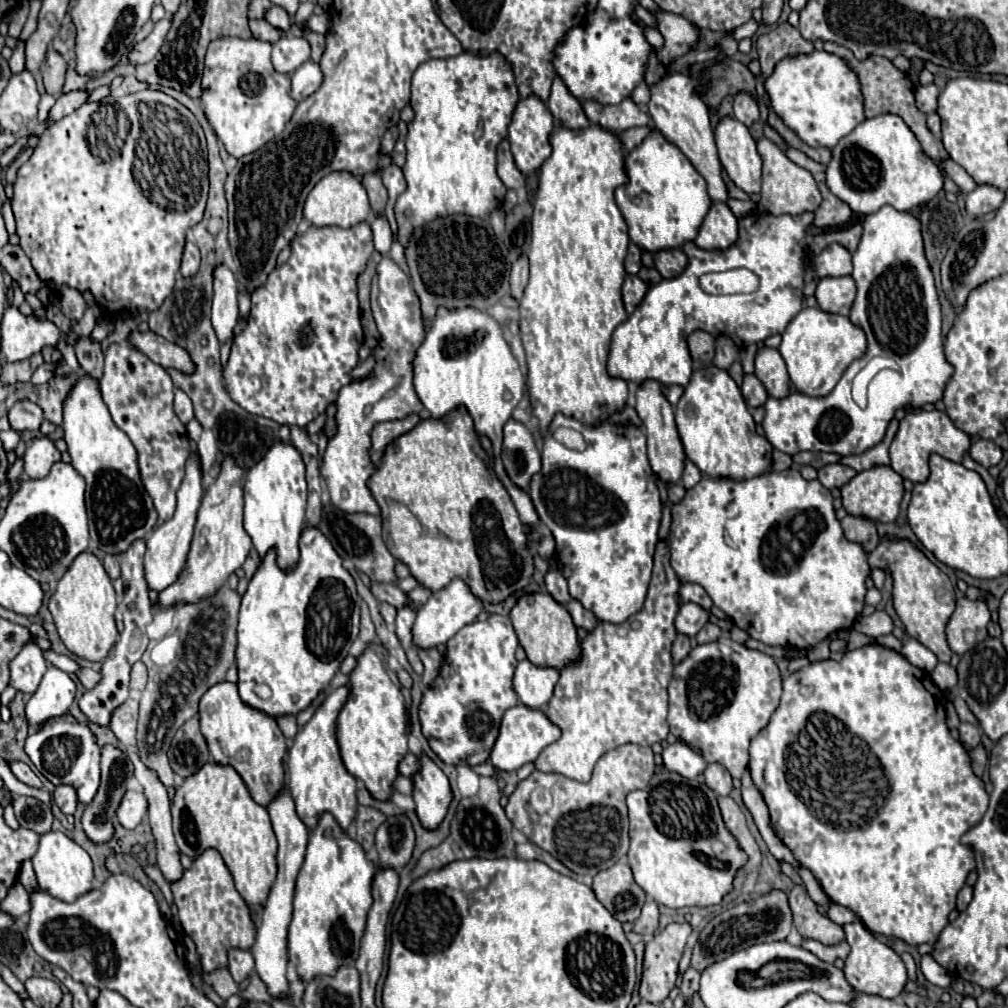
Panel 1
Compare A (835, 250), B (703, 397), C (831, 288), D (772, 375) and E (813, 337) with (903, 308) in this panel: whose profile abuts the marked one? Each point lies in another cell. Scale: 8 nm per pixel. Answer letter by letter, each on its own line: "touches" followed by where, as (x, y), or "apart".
A: touches (852, 264)
B: touches (768, 441)
C: touches (855, 294)
D: touches (780, 398)
E: touches (848, 365)

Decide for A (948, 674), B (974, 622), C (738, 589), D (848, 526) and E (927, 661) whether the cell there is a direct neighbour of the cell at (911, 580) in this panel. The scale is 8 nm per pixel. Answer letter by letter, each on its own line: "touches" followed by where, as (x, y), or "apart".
A: touches (945, 662)
B: touches (946, 627)
C: touches (867, 562)
D: touches (875, 548)
E: touches (924, 646)

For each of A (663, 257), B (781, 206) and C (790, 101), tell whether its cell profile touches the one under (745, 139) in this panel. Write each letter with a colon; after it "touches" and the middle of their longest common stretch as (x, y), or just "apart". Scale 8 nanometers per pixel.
A: apart
B: touches (762, 166)
C: apart

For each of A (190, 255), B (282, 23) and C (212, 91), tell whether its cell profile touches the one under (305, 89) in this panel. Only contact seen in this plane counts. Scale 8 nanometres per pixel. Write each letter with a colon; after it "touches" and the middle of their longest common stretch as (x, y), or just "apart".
A: apart
B: apart
C: touches (289, 90)

